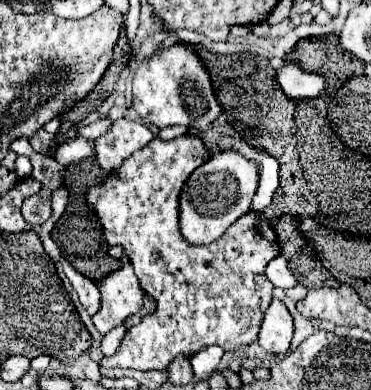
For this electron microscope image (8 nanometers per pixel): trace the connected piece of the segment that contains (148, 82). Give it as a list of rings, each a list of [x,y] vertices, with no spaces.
[[[174,44],[172,48],[166,48],[166,50],[156,50],[144,64],[138,66],[134,82],[132,82],[132,96],[134,96],[132,108],[142,116],[144,122],[150,122],[158,128],[180,124],[180,126],[188,126],[192,132],[198,132],[198,130],[206,130],[212,122],[216,122],[216,118],[222,112],[214,98],[210,78],[208,78],[204,64],[200,62],[200,58],[196,56],[194,50],[190,50],[182,44]]]

